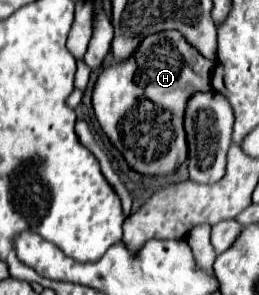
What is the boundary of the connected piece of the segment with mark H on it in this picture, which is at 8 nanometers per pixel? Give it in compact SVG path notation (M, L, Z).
M164 30L158 34L148 36L136 54L122 64L110 64L98 78L92 94L92 106L98 124L102 126L104 134L110 138L112 146L126 158L128 166L144 176L170 176L184 164L188 156L186 148L186 134L184 134L184 106L186 100L196 92L208 92L210 86L210 72L214 62L200 56L186 38L178 30Z

